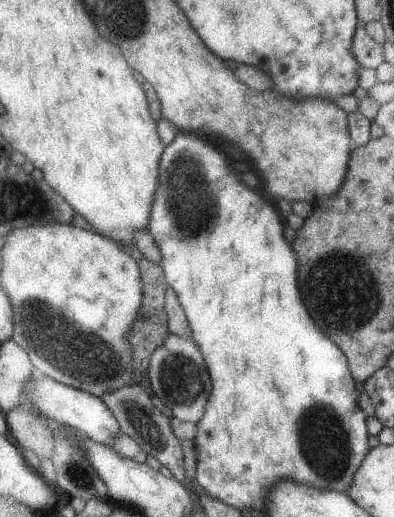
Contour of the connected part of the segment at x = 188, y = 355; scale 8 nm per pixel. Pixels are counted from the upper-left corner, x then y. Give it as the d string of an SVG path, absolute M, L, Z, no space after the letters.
M171 334L167 343L155 352L150 367L153 393L164 399L181 421L196 424L204 416L203 413L206 413L206 405L213 391L213 381L206 366L205 355L197 345L193 337Z

